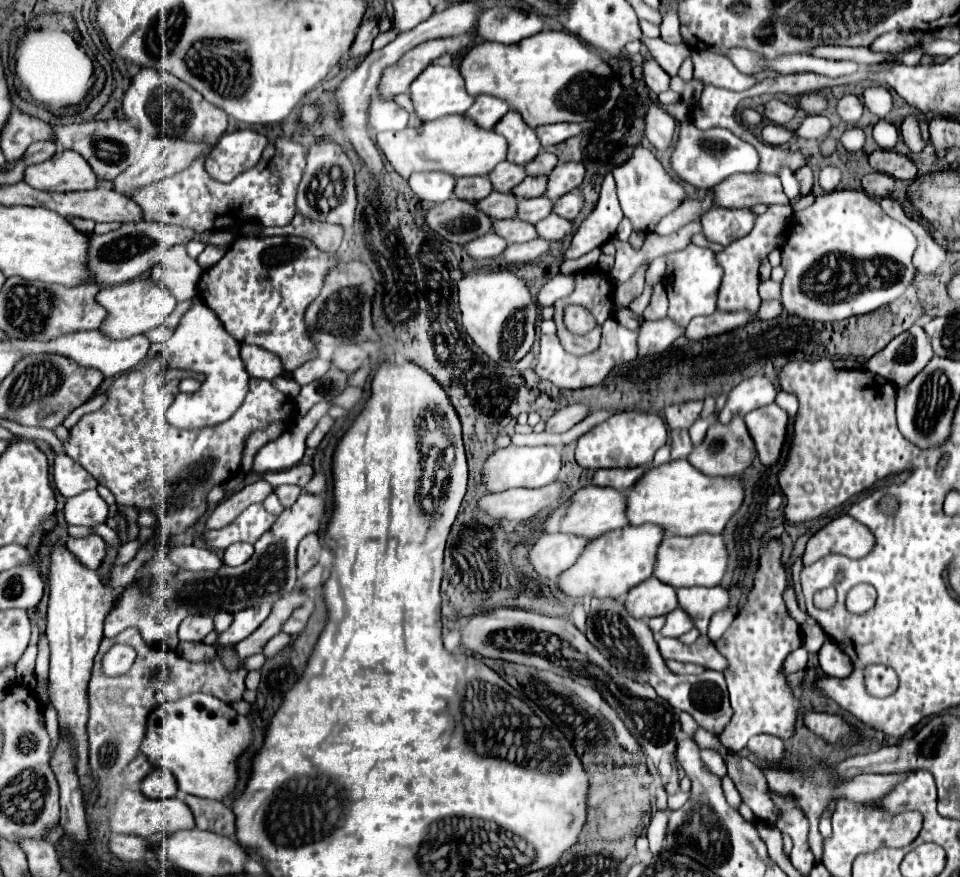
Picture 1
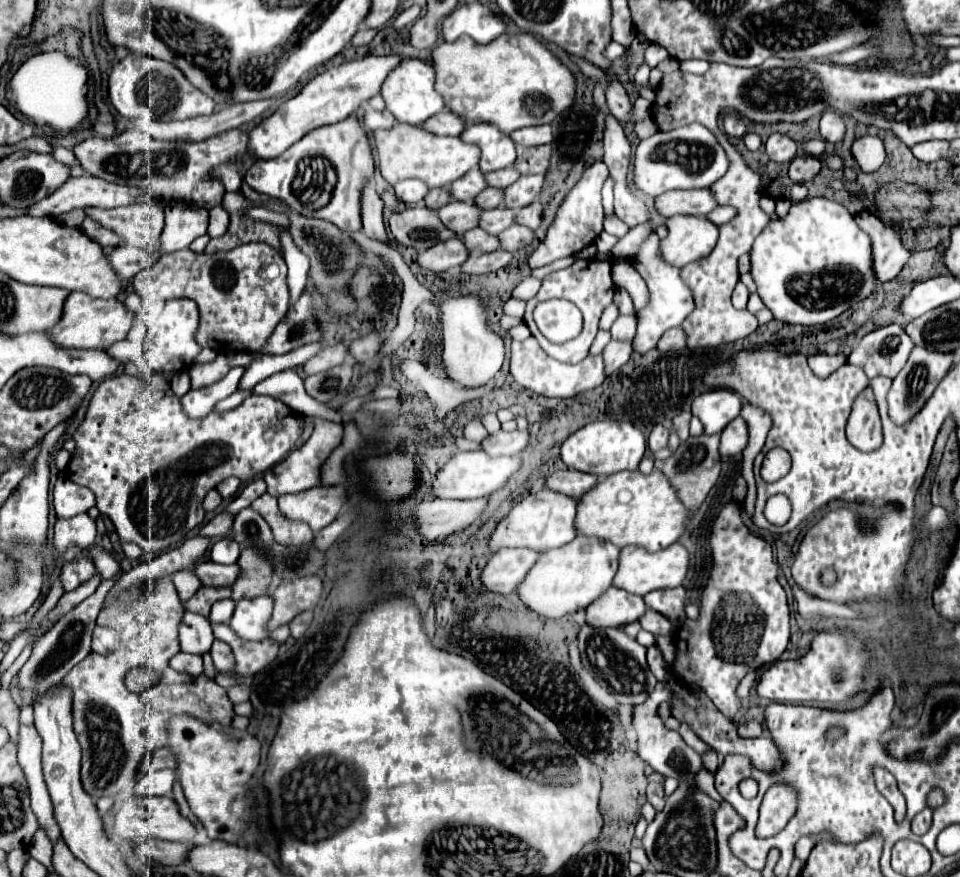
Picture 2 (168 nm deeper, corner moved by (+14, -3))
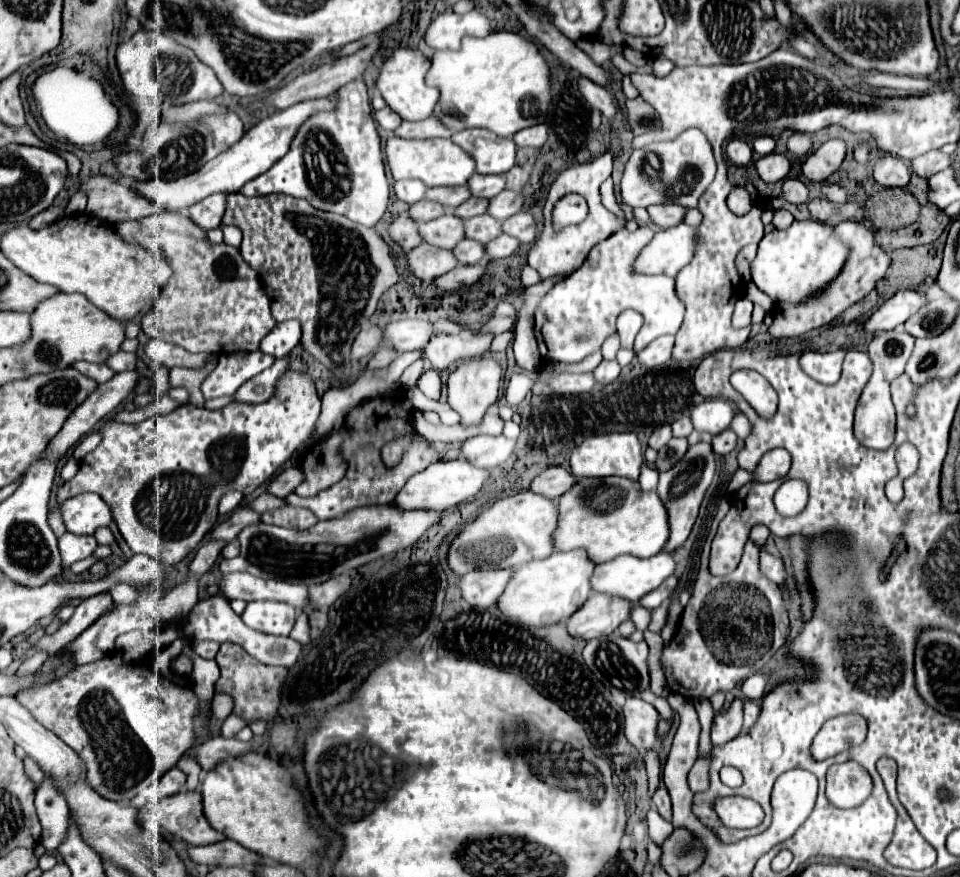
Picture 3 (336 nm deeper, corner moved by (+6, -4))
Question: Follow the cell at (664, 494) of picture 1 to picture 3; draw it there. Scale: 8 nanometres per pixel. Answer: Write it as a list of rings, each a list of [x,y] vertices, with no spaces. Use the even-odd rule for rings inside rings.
[[[576,478],[574,488],[558,496],[556,502],[558,528],[554,530],[554,548],[558,552],[582,548],[594,564],[602,564],[622,554],[650,558],[664,548],[670,534],[668,514],[658,494],[642,492],[640,484],[628,478]]]

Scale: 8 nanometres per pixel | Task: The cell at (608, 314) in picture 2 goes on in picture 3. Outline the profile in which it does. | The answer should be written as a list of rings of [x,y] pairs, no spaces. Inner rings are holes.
[[[612,336],[612,338],[606,340],[606,344],[604,344],[604,348],[602,348],[602,356],[604,356],[606,360],[614,360],[618,348],[620,348],[620,340],[618,340],[618,336]]]

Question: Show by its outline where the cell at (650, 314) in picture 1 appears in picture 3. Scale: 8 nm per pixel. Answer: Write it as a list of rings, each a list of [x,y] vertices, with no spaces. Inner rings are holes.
[[[609,177],[604,184],[600,187],[601,201],[606,208],[610,208],[610,212],[614,212],[616,216],[624,218],[622,210],[620,210],[620,204],[616,202],[616,196],[614,196],[614,184],[611,177]]]

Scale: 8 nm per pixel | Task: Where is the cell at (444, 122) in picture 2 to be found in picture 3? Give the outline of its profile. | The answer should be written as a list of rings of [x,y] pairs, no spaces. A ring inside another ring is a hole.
[[[434,116],[422,120],[422,122],[402,122],[392,134],[402,136],[402,138],[450,138],[452,132],[448,132],[448,128],[444,124],[440,124],[440,120],[436,120]]]

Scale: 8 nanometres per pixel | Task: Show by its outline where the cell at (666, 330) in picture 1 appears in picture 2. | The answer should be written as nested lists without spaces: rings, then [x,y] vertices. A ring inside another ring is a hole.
[[[634,339],[630,341],[610,341],[604,347],[604,365],[606,365],[606,373],[614,373],[616,369],[620,369],[634,353]]]

